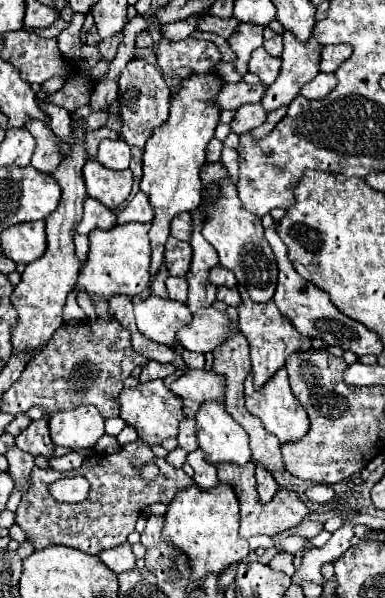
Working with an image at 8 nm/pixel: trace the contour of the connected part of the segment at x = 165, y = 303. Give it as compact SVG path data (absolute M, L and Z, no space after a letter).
M149 296L145 300L133 298L133 306L139 332L165 346L173 346L175 334L193 320L187 304L159 296Z

